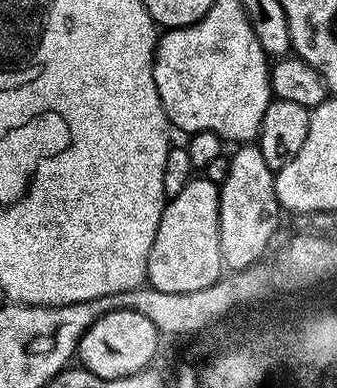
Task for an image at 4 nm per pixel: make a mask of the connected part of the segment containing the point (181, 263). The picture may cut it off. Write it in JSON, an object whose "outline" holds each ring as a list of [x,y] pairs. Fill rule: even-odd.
{"outline":[[[194,178],[183,186],[183,191],[174,196],[168,197],[165,209],[159,222],[159,230],[155,230],[155,242],[151,242],[151,254],[147,258],[147,284],[155,290],[167,290],[167,294],[187,294],[191,290],[207,290],[216,280],[223,275],[223,265],[221,262],[221,251],[219,250],[219,194],[221,193],[218,185],[204,178]]]}

